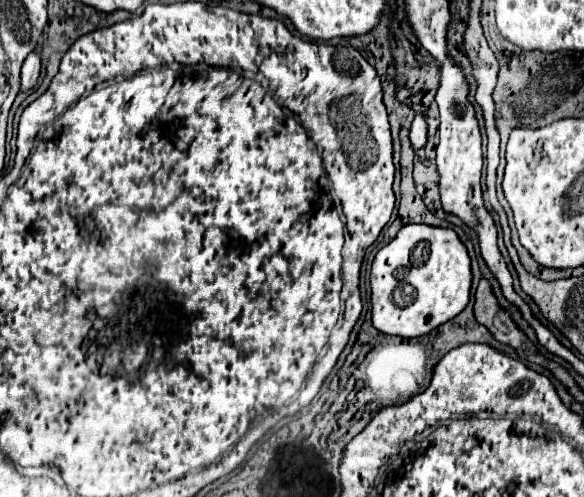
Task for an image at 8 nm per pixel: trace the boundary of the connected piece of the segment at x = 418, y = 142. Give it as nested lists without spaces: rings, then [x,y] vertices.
[[[418,112],[414,122],[412,122],[412,128],[410,128],[410,140],[412,140],[412,146],[418,150],[426,144],[428,140],[428,124],[426,124],[426,114],[424,112]]]

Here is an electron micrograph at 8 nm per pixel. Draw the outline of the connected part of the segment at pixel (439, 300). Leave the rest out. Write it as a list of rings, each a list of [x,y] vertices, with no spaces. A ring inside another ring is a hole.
[[[406,224],[372,262],[372,324],[392,336],[416,338],[458,316],[470,302],[472,268],[464,242],[452,228]]]

